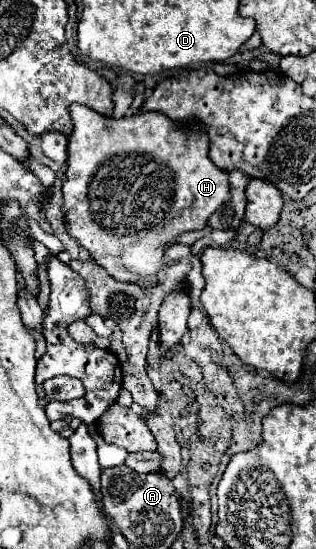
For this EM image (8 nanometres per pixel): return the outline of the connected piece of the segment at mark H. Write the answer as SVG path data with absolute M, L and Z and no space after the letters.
M69 105L73 133L69 135L69 159L63 179L65 229L75 237L111 277L125 283L151 285L163 267L163 251L183 231L197 231L229 199L227 173L209 159L209 141L197 125L179 125L163 113L145 111L131 117L103 117L93 109Z

